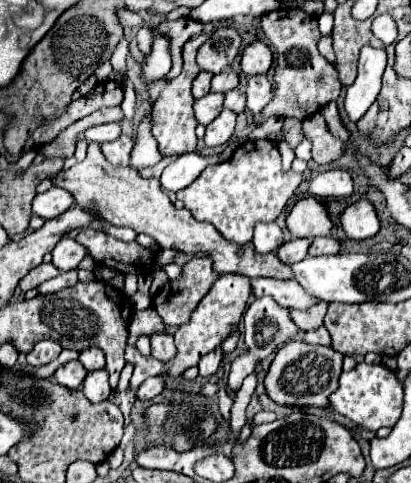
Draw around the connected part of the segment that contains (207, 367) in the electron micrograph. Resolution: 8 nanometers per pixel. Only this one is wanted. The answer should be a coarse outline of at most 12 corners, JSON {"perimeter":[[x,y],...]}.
{"perimeter":[[223,344],[199,362],[199,376],[213,376],[223,360]]}

